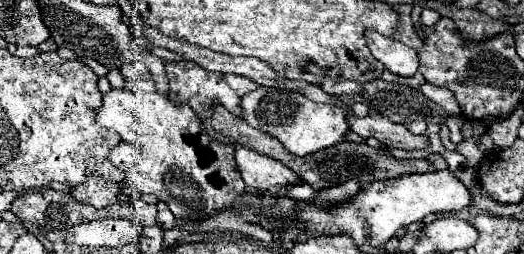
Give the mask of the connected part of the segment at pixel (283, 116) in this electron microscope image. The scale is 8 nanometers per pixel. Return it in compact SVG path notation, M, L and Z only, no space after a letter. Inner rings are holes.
M259 86L257 90L243 96L243 120L275 138L295 156L307 156L319 150L327 150L345 142L349 134L349 112L343 102L337 104L317 104L303 96L301 92L279 90L279 88L265 88Z

